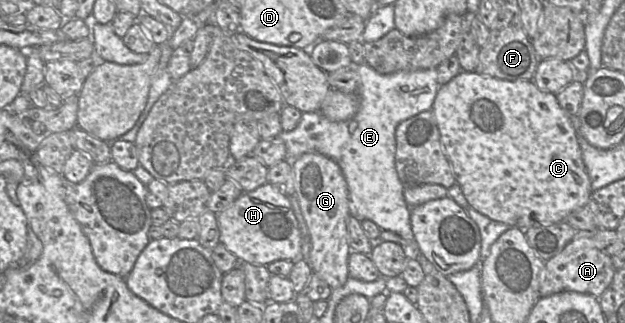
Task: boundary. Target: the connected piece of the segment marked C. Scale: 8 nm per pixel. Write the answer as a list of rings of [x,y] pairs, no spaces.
[[[462,70],[448,83],[439,86],[432,112],[437,121],[443,151],[451,164],[456,182],[460,185],[469,205],[479,213],[524,232],[532,226],[548,226],[561,222],[572,211],[587,206],[592,194],[590,178],[570,116],[560,107],[556,94],[541,91],[532,80],[508,81],[481,75],[476,71]]]

